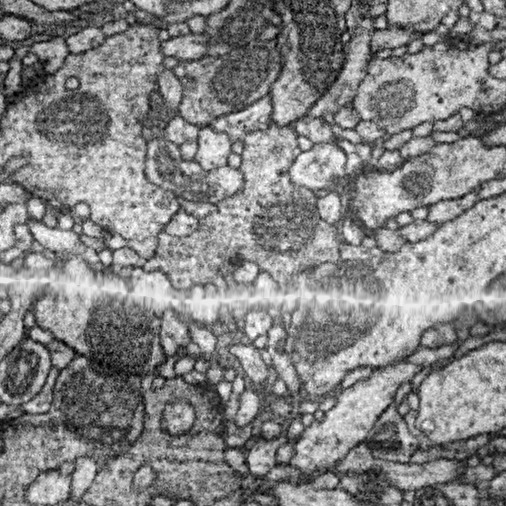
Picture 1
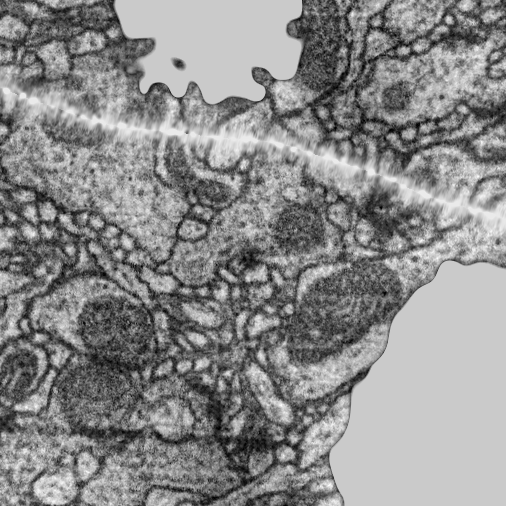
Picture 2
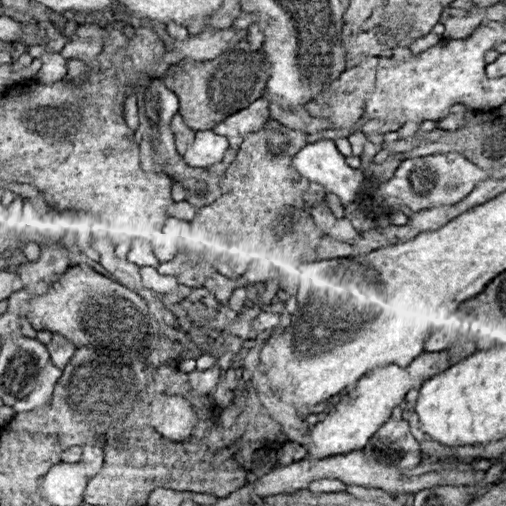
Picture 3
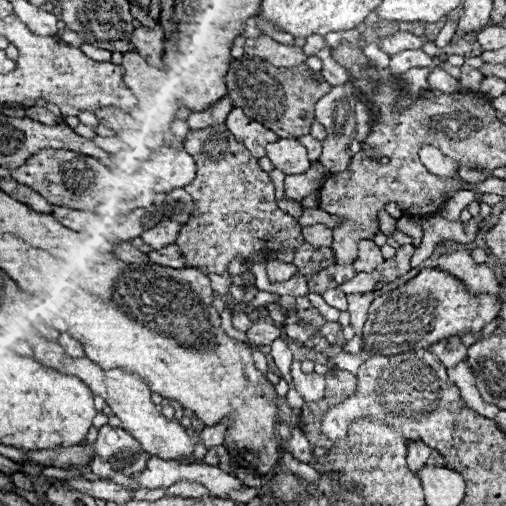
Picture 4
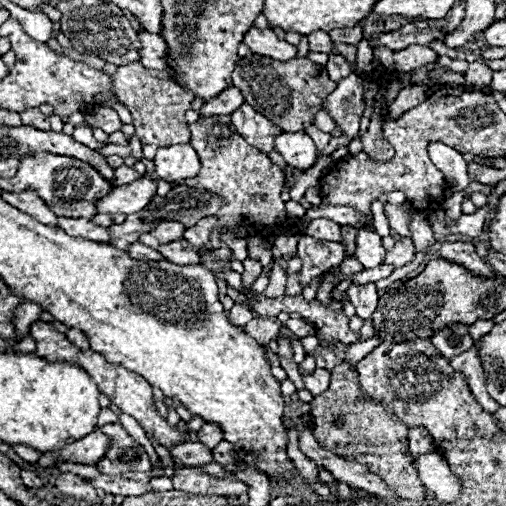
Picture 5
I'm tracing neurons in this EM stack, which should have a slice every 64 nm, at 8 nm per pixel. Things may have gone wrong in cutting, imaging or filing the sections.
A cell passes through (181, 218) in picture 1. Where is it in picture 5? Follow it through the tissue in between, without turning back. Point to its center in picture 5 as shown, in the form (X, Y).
(324, 230)

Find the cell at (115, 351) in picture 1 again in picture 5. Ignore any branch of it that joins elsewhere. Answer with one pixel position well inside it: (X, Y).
(444, 294)

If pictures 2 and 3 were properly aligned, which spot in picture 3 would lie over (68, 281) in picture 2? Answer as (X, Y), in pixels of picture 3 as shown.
(71, 281)

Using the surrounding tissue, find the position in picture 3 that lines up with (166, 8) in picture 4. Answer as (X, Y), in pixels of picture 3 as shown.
(335, 12)

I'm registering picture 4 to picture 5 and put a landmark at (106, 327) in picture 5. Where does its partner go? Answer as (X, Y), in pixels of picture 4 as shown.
(102, 333)

